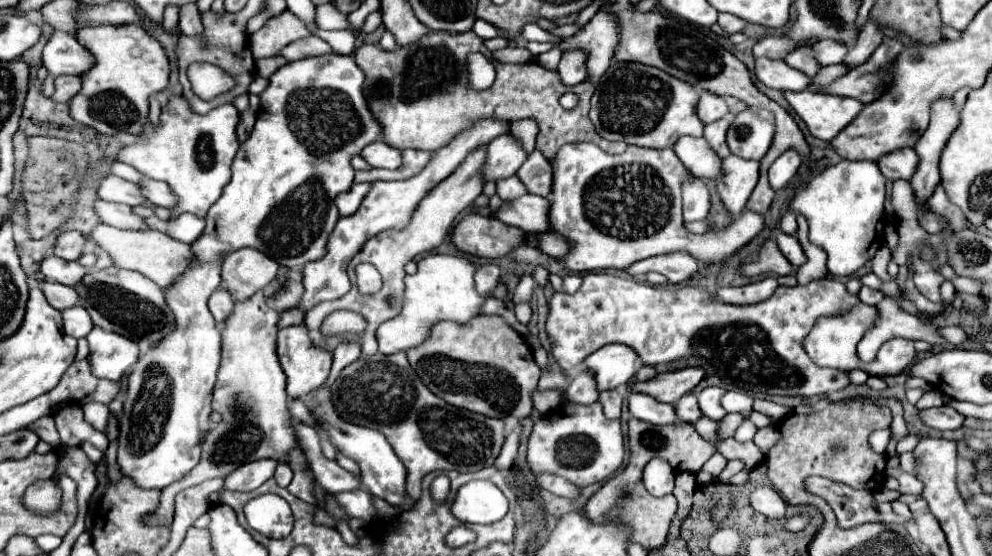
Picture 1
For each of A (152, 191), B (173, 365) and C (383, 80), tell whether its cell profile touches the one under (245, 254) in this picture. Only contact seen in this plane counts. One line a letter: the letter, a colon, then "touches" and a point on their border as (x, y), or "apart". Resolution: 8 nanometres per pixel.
A: apart
B: touches (241, 248)
C: apart

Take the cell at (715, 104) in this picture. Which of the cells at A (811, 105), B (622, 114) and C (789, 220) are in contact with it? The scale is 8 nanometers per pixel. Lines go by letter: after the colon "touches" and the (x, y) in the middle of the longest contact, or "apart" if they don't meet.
A: apart
B: touches (696, 109)
C: apart

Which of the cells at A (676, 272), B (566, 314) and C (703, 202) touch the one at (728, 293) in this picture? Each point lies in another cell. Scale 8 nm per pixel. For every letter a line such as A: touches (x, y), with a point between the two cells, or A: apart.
A: apart
B: touches (747, 304)
C: apart

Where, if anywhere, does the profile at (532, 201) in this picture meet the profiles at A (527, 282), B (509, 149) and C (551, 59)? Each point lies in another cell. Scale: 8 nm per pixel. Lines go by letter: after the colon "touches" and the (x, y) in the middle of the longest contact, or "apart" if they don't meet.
A: apart
B: apart
C: apart

